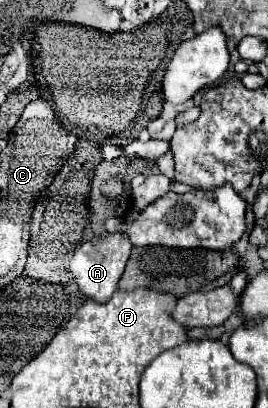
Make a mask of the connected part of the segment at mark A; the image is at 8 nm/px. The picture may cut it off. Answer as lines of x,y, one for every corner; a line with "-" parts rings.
102,234
98,238
86,240
72,256
72,260
78,262
70,262
70,272
80,292
86,294
88,298
94,298
96,302
106,302
118,288
118,280
126,268
130,252
132,252
132,242
128,240
126,234

